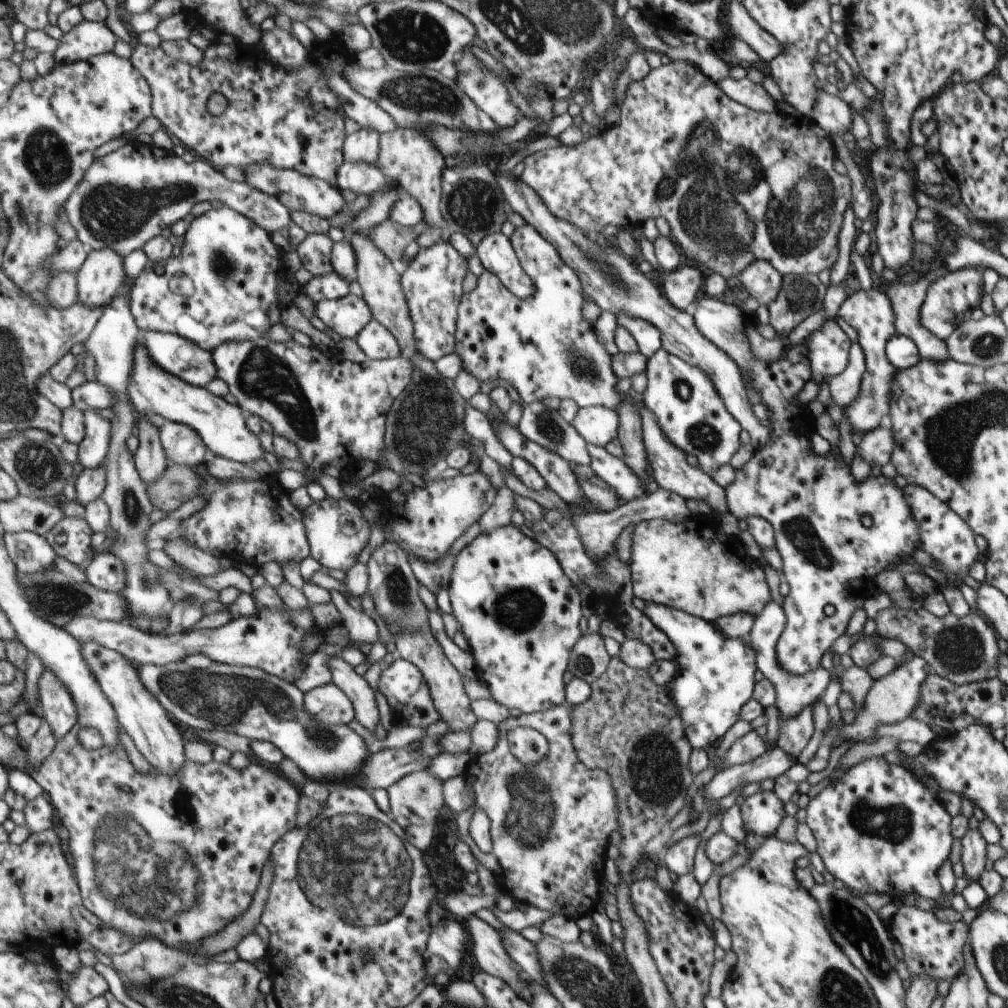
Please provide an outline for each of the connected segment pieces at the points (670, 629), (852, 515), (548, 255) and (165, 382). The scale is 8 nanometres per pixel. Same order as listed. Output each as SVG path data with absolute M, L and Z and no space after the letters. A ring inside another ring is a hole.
M647 603L644 615L671 640L675 647L675 664L678 673L667 685L667 694L675 703L691 748L711 750L724 734L740 719L740 708L752 698L756 664L754 648L739 638L727 637L710 623L682 610Z
M703 295L700 298L697 296L690 312L700 334L726 352L736 365L749 373L753 388L760 394L761 402L770 410L769 420L774 426L771 430L771 440L769 444L756 450L750 461L735 472L736 480L726 490L727 506L738 520L754 515L766 519L774 528L775 548L783 561L781 572L790 587L790 593L782 604L786 625L777 641L776 657L778 663L791 674L811 673L818 669L824 652L834 644L834 640L846 632L852 610L868 608L870 594L875 592L873 578L884 571L888 564L902 563L902 557L918 549L919 527L912 517L911 508L907 506L906 495L893 484L893 478L886 478L882 474L873 477L870 474L864 481L856 483L839 452L829 452L825 457L818 457L810 450L811 433L808 434L808 420L801 418L801 429L805 430L805 436L794 430L792 418L798 412L795 397L802 391L806 382L811 380L811 363L806 357L803 340L795 347L787 344L778 361L761 362L752 357L750 342L746 336L747 316L740 308ZM863 515L872 518L872 526L869 528L860 523L860 516ZM838 578L842 578L842 594L830 594L830 586Z
M528 223L525 226L516 228L514 234L510 236L509 240L513 250L515 251L516 257L518 258L520 267L534 284L535 292L528 297L514 295L511 291L507 290L506 284L504 284L502 280L498 279L494 274L487 271L480 274L476 288L474 288L472 292L468 292L468 294L463 293L461 302L459 303L457 309L454 352L462 362L462 370L467 371L468 374L472 374L472 376L474 376L480 384L483 381L494 381L495 379L504 379L508 381L510 386L514 387L516 391L518 391L518 394L525 405L534 402L541 402L546 398L559 398L560 401L563 399L571 399L573 402L576 402L576 405L579 408L601 405L605 408L615 410L617 406L627 397L627 394L617 393L616 390L614 390L618 378L611 370L611 357L606 353L604 346L602 346L602 344L600 344L600 342L596 339L595 333L592 332L592 326L590 326L590 324L582 318L582 314L580 314L580 308L582 308L582 302L585 302L585 299L582 298L583 286L580 286L578 274L576 274L576 271L572 267L567 266L564 259L560 256L558 248L556 248L550 240L547 240L541 232L536 231L535 228Z
M139 345L137 366L131 383L131 396L138 414L157 413L168 421L181 423L196 430L205 440L212 455L248 464L265 460L266 448L262 446L260 436L249 426L244 418L244 410L238 404L230 404L228 400L212 394L208 388L198 387L182 381L170 372L161 368L151 358L149 351Z

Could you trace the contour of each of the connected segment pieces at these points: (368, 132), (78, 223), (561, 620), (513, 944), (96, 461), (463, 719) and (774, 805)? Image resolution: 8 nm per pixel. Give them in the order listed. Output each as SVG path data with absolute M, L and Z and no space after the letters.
M362 127L358 132L347 136L345 158L347 161L361 161L374 165L379 158L381 134L375 129Z
M132 140L116 152L96 159L75 193L67 201L65 209L81 242L84 242L90 250L111 249L126 258L132 252L144 249L148 242L164 232L163 229L174 226L179 220L190 219L195 204L206 201L210 203L213 200L219 200L224 205L247 215L271 234L278 230L289 229L294 223L290 208L275 195L267 194L266 191L259 190L248 182L232 181L220 168L214 167L208 160L199 158L192 164L188 164L184 158L176 156L172 150L162 150L154 144L141 144L138 140Z
M511 523L490 533L480 533L457 555L448 593L452 615L460 623L474 656L476 678L488 687L493 701L522 713L546 711L566 702L563 678L570 669L571 651L585 636L580 622L584 622L588 602L584 602L584 594L579 594L570 583L547 547L526 538Z
M507 927L499 932L501 944L507 956L528 976L532 981L544 985L541 967L537 958L536 948L532 942L523 938L518 931Z
M97 409L85 412L87 436L79 446L79 462L83 470L100 469L107 462L113 436L112 420L104 420Z
M422 630L411 634L400 634L400 637L394 639L396 649L400 659L409 661L420 670L424 681L429 687L429 692L439 713L439 718L446 724L451 733L466 733L470 731L477 722L476 716L470 710L470 700L464 692L462 686L462 676L458 674L458 670L446 660L442 648L438 646L438 642L434 640L430 630Z
M760 791L740 800L741 816L747 834L754 832L757 838L774 835L778 824L784 818L782 802L774 791Z

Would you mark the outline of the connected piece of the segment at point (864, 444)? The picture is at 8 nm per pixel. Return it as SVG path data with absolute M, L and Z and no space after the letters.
M887 422L863 435L860 445L857 446L859 458L870 467L889 463L893 452L893 433Z

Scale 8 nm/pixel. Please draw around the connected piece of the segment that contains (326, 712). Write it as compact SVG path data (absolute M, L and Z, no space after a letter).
M333 682L306 693L305 708L310 715L317 717L323 726L348 725L355 718L355 711L348 699L348 694Z

